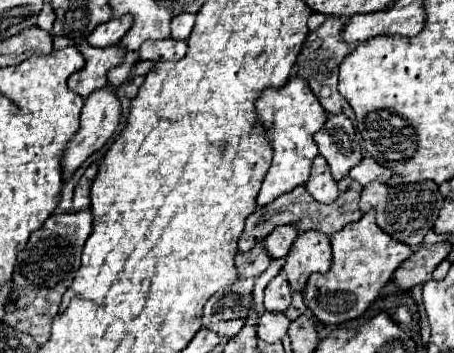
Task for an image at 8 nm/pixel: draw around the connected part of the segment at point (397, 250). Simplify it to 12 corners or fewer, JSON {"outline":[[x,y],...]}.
{"outline":[[374,210],[332,238],[304,302],[324,324],[366,312],[412,248]]}

